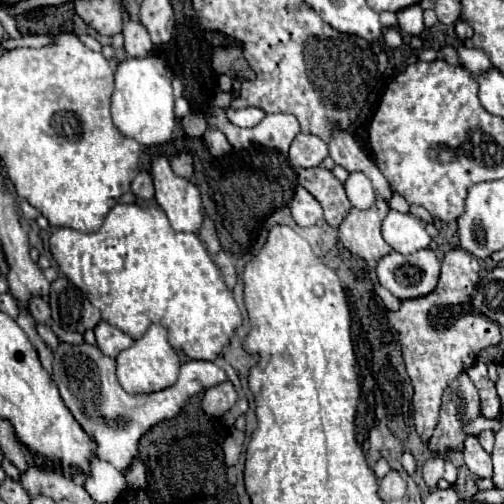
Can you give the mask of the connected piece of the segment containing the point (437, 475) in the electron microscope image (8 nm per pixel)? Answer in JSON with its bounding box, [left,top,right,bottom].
[423,456,445,488]

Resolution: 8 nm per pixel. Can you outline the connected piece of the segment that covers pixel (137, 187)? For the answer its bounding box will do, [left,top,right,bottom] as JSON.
[131,172,155,200]

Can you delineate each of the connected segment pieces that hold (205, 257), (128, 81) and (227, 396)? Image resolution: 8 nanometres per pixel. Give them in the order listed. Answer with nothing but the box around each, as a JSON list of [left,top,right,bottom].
[[49,203,243,360],[111,56,175,146],[201,382,237,418]]

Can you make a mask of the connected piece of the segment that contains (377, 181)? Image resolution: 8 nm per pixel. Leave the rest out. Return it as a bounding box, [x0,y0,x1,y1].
[329,130,391,200]

